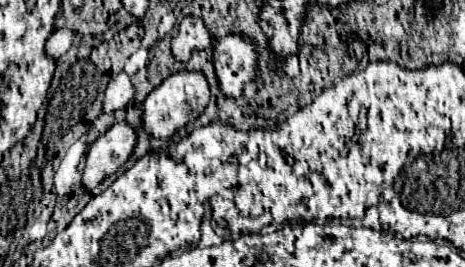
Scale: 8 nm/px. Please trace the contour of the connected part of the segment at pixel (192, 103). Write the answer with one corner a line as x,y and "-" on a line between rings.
189,70
171,74
141,104
143,130
153,138
171,138
173,132
183,128
187,122
197,120
207,104
209,104
209,84
203,74
189,72

